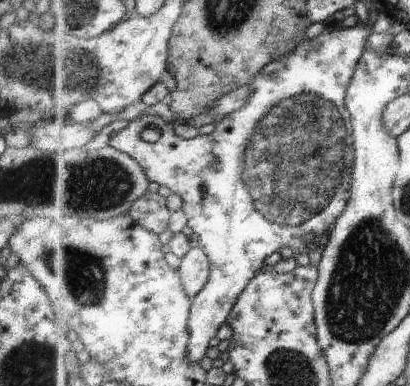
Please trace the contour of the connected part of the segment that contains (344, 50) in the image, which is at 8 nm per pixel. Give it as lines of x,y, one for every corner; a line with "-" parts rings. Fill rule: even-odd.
369,16
366,21
359,21
350,27
326,27
316,37
303,40
291,55
267,64
249,85
250,93
245,106
215,120
210,133
183,139
175,134
173,122
157,115
142,115
110,136
109,144
137,160
150,182
166,186
182,198
187,225
198,235
199,247
203,247
210,258
208,283
192,299
188,357
194,363
201,362
207,356
211,340
228,322
237,299
266,268
265,260
283,246
289,246
297,253
309,254
310,246
305,237
314,234
324,242
352,199
356,148
346,92
357,63
368,46
367,40
375,32
373,24
375,20
-
151,124
160,132
159,140
152,143
141,138
143,130
-
215,162
221,164
217,172
211,168

